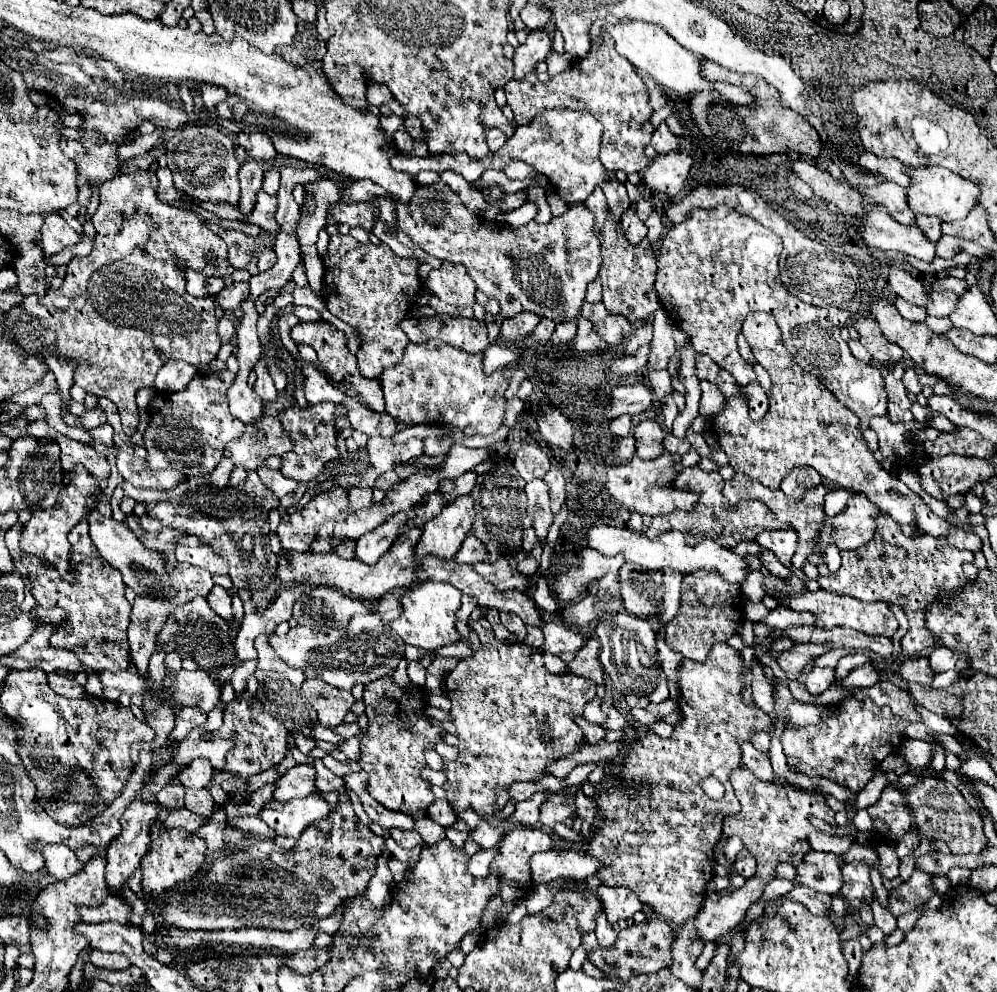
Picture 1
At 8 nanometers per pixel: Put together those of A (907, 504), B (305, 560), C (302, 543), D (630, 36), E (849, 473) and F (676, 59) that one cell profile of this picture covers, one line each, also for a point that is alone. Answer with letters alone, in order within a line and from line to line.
A E
B
C
D F

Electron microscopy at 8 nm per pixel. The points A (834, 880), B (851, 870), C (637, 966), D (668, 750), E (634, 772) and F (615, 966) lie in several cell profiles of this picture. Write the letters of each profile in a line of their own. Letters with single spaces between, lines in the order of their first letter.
A
B
C F
D E

